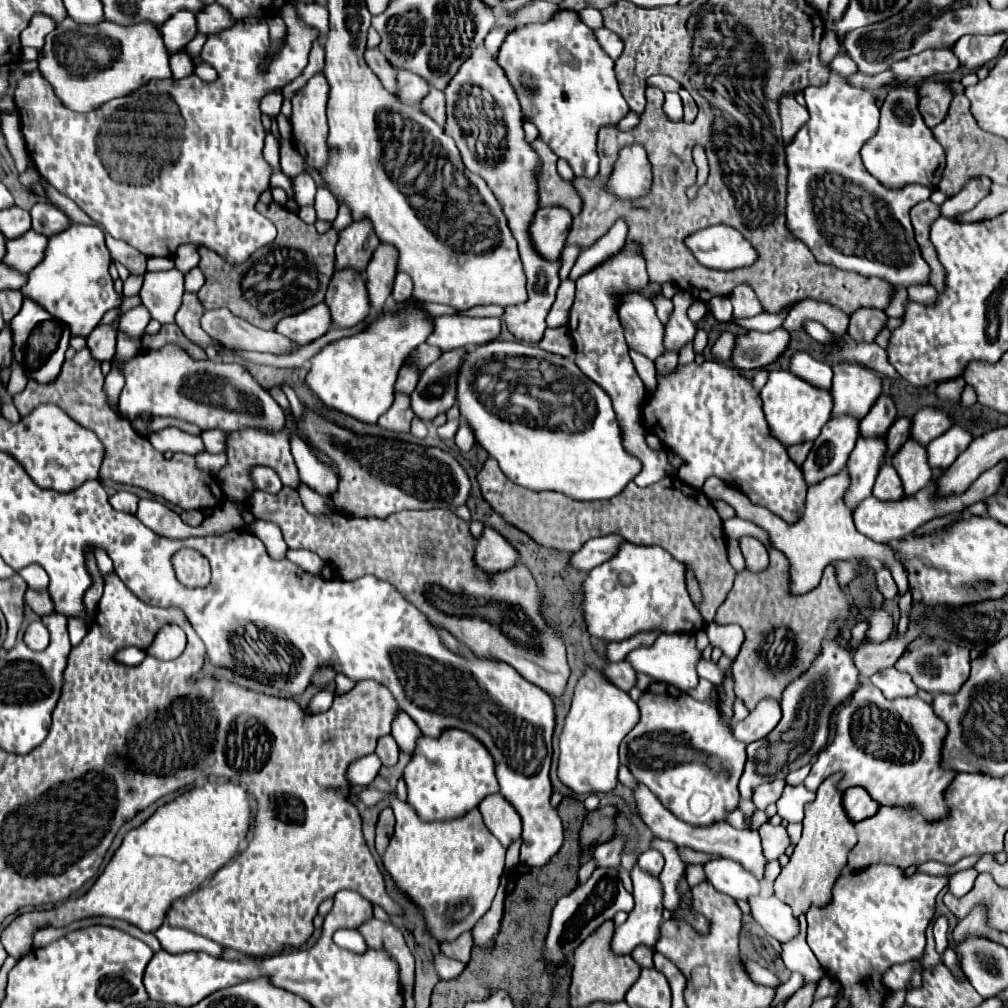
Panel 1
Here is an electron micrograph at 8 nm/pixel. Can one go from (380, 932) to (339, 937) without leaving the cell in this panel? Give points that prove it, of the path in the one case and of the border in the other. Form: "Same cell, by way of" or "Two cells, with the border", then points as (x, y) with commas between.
Two cells, with the border (356, 928), (359, 930), (359, 933), (363, 935), (364, 940), (367, 942), (367, 945), (370, 948)

